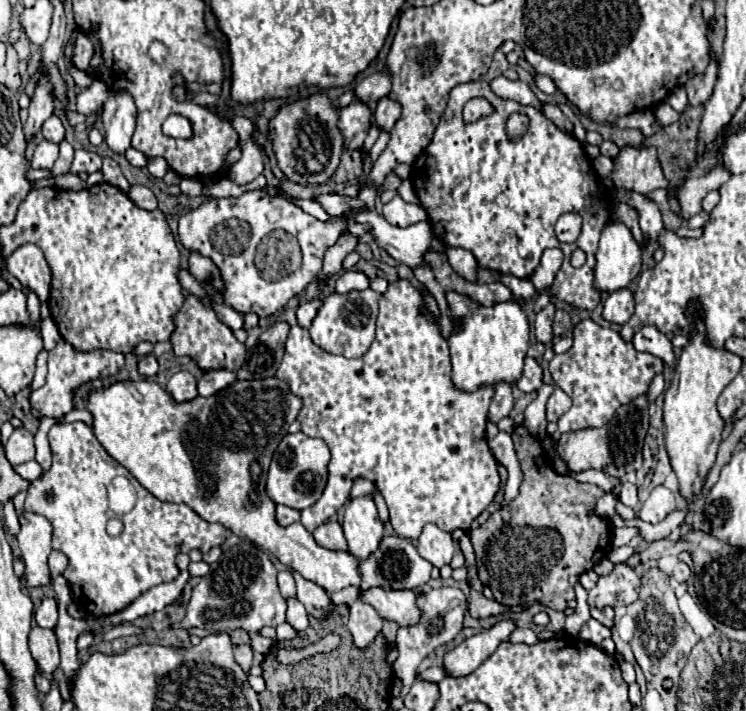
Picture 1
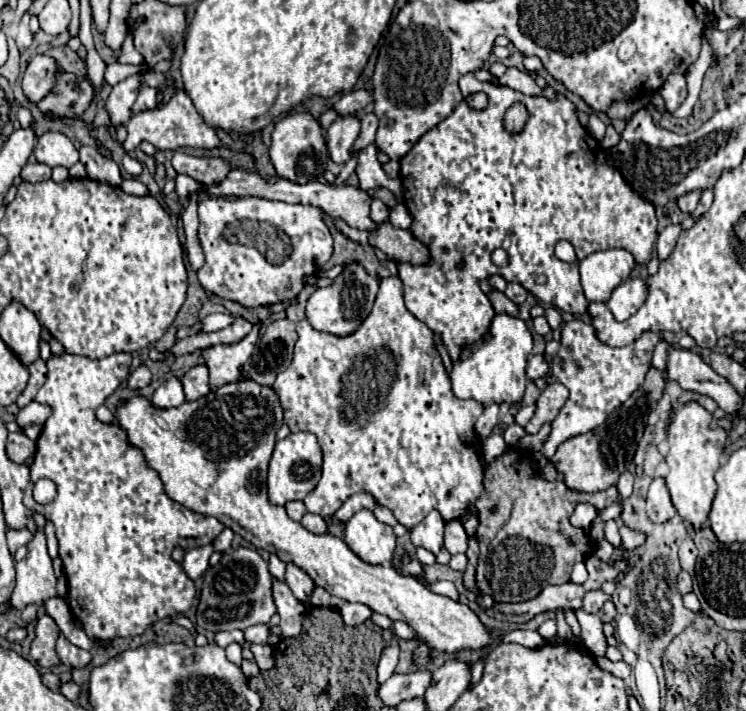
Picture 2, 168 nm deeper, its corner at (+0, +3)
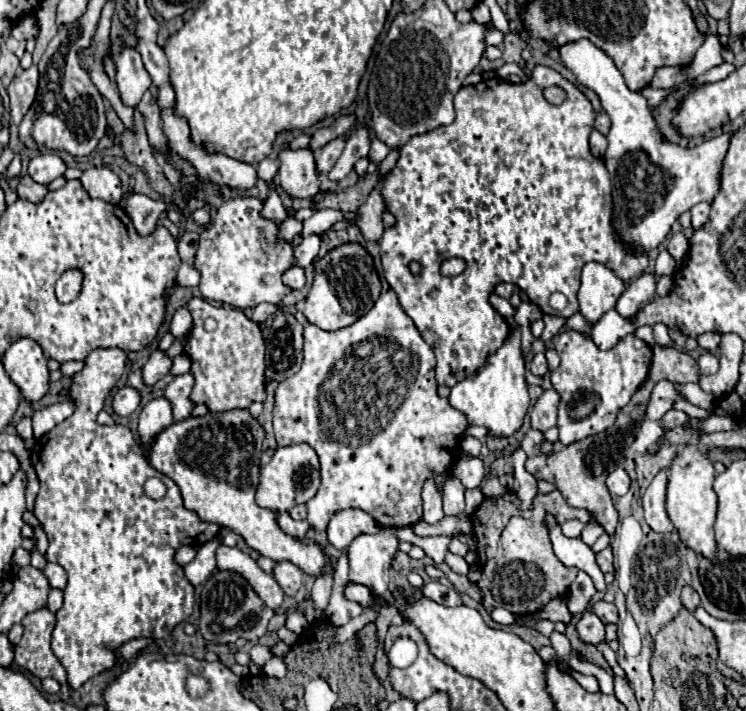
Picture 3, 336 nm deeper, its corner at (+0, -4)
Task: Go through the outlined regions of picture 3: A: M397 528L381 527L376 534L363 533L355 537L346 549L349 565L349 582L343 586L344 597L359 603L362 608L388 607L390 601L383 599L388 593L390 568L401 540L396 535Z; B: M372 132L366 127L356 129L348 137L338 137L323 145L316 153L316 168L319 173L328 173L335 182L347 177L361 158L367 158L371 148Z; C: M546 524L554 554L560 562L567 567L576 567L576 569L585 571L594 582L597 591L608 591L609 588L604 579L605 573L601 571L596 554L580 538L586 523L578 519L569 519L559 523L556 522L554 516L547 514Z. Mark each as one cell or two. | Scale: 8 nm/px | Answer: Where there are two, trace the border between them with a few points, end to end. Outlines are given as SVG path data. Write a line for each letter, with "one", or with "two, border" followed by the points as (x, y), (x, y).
A: two, border (349, 581), (363, 583), (374, 594), (382, 597)
B: two, border (346, 141), (333, 167), (327, 172)
C: two, border (561, 523), (560, 528), (567, 536), (579, 538)

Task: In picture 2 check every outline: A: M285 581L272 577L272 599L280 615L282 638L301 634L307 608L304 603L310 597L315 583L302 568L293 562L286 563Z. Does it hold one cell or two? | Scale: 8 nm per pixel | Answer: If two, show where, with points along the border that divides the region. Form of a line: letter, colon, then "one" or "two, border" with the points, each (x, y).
A: two, border (285, 581), (287, 587), (303, 603)

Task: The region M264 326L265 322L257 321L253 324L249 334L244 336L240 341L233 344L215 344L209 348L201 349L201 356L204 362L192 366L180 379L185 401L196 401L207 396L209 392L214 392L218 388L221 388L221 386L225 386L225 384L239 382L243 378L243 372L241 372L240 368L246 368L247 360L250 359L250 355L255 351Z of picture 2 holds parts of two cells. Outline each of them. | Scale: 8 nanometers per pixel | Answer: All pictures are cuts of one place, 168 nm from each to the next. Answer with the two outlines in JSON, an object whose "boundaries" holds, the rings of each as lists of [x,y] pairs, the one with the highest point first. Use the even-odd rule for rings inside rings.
{"boundaries":[[[[257,321],[253,324],[249,334],[233,344],[215,344],[201,349],[203,364],[209,371],[209,392],[214,392],[232,382],[239,382],[243,378],[240,368],[246,368],[247,360],[255,351],[265,322]]],[[[203,363],[192,366],[181,377],[180,383],[187,402],[193,402],[207,396],[210,391],[208,368]]]]}

